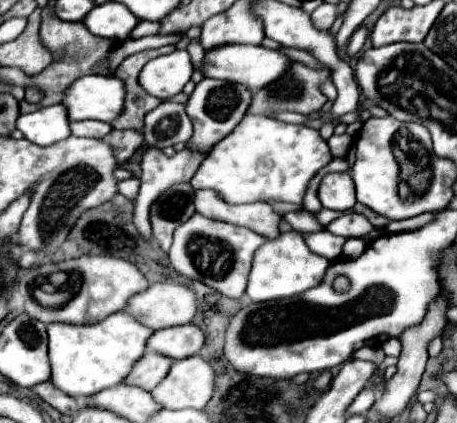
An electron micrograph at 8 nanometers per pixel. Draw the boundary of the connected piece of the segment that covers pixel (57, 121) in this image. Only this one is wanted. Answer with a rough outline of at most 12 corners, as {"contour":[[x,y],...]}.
{"contour":[[63,105],[17,117],[17,129],[35,145],[71,135]]}

